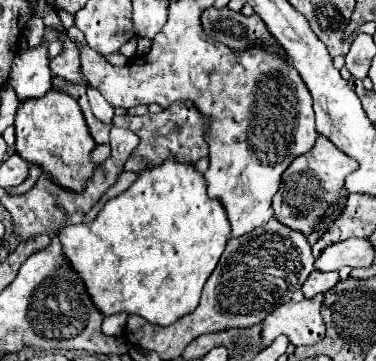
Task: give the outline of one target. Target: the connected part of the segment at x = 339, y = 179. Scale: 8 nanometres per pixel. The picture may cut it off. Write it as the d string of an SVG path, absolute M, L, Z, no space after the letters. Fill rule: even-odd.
M319 136L315 146L309 152L305 152L303 156L299 156L297 160L293 160L293 164L283 172L281 188L279 188L277 196L273 198L275 218L281 224L309 236L311 232L317 230L319 224L323 224L325 214L331 214L337 204L343 204L347 200L345 178L353 170L357 170L357 160L353 160L345 152L333 148L333 144L329 144L329 140Z

